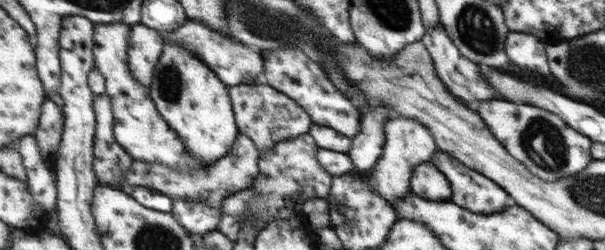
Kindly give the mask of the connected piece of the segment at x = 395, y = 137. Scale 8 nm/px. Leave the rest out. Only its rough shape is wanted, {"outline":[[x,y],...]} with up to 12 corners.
{"outline":[[385,121],[383,154],[364,179],[394,208],[439,149],[419,121]]}

